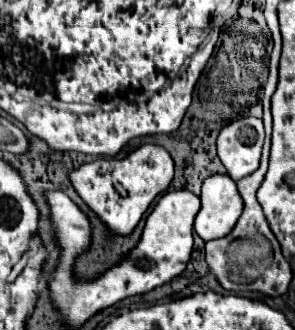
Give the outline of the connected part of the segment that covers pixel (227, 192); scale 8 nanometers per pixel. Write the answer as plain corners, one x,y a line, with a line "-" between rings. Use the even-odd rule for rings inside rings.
212,175
202,185
202,207
196,215
194,229
204,239
226,237
242,215
242,197
228,175

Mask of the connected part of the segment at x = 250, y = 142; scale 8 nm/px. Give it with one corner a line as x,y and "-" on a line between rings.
256,117
236,119
220,131
218,157
234,181
258,169
262,143
264,143
264,127
262,119

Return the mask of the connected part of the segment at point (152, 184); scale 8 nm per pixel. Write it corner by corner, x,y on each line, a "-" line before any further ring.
142,145
128,153
124,159
96,159
82,163
68,173
68,179
82,201
100,217
112,235
130,235
148,211
156,195
164,193
174,177
174,161
160,145

